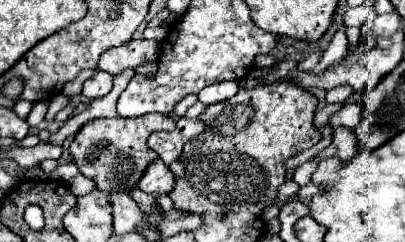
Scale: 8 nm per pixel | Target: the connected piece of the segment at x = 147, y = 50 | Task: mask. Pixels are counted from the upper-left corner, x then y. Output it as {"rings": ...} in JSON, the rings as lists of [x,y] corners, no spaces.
{"rings":[[[132,40],[124,48],[110,48],[100,58],[98,68],[116,76],[128,68],[138,68],[156,60],[160,54],[160,42],[156,40]]]}

